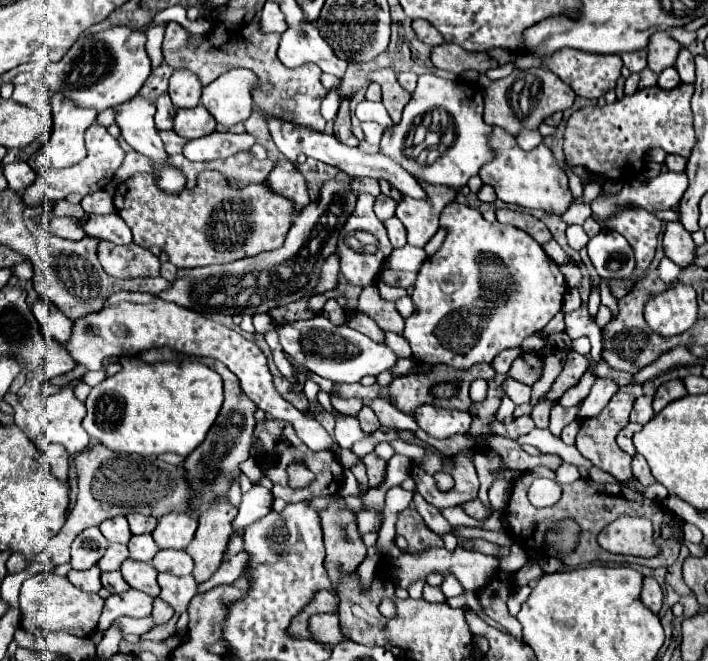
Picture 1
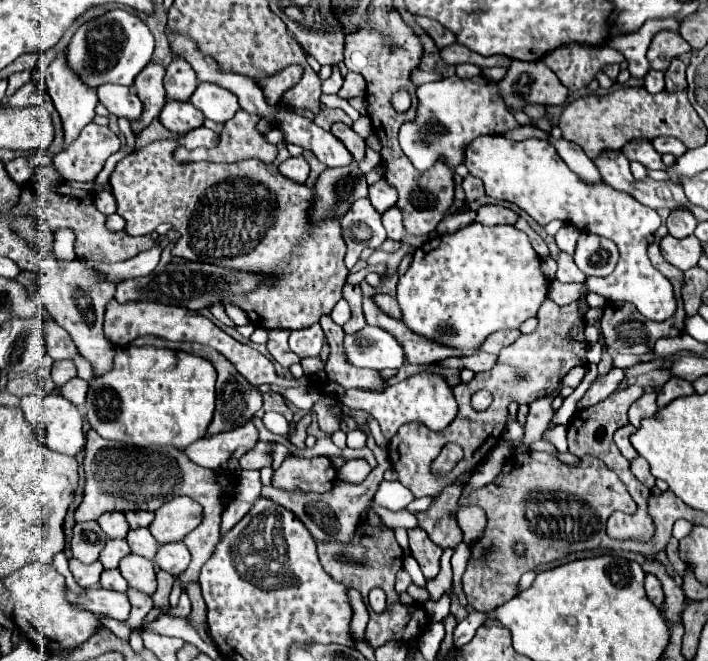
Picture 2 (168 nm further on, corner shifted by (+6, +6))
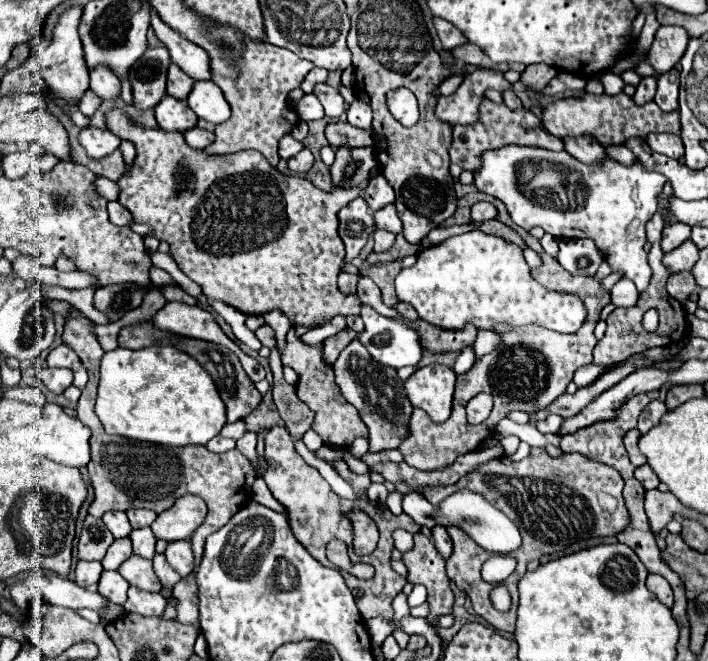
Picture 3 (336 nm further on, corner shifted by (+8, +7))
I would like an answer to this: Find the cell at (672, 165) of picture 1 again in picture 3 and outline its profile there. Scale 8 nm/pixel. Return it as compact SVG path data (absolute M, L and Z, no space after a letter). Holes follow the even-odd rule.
M651 134L645 140L653 152L665 154L669 158L681 158L685 152L681 136L677 136L677 134Z

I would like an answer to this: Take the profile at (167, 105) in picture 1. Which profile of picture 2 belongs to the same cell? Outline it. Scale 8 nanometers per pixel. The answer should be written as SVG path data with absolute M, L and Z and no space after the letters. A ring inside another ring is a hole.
M147 65L135 77L133 89L143 103L143 113L141 113L141 119L133 125L133 133L137 133L139 129L145 129L161 113L167 101L165 89L163 89L163 75L165 75L165 69L161 65Z

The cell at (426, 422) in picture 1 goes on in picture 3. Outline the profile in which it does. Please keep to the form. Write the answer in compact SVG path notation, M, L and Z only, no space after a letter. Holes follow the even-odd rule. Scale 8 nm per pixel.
M431 364L405 382L405 392L411 404L425 410L433 422L445 422L451 416L453 386L455 372L443 364Z

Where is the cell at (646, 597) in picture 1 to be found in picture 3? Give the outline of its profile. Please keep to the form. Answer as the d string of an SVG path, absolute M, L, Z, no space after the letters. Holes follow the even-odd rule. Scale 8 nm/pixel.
M649 574L649 578L647 578L647 588L649 588L667 608L671 608L671 604L673 604L673 590L671 590L669 582L667 582L663 576L659 576L659 574Z

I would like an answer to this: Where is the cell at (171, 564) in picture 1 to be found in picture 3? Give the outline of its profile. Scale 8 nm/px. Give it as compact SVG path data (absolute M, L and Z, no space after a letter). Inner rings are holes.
M177 540L177 542L171 542L165 550L165 556L167 556L167 562L185 578L193 572L195 568L195 556L193 556L193 550L191 550L191 540Z

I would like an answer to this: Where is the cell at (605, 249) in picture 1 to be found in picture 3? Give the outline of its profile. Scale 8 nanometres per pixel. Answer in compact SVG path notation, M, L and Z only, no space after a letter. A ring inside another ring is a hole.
M559 240L557 262L571 276L593 276L603 262L603 254L591 240ZM581 258L589 262L585 268L579 268Z

